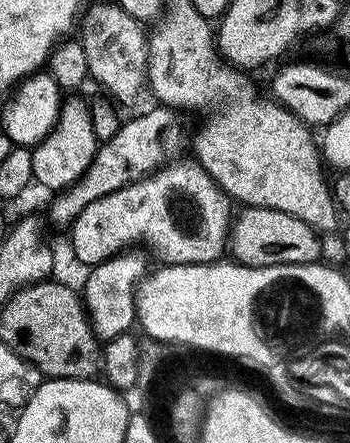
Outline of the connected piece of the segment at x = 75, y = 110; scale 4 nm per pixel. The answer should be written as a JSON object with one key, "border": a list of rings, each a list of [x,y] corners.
{"border":[[[69,95],[62,100],[61,113],[57,117],[57,125],[38,145],[32,146],[33,180],[50,191],[60,191],[80,181],[87,167],[93,162],[97,153],[98,140],[93,130],[90,106],[84,105],[77,95]]]}

